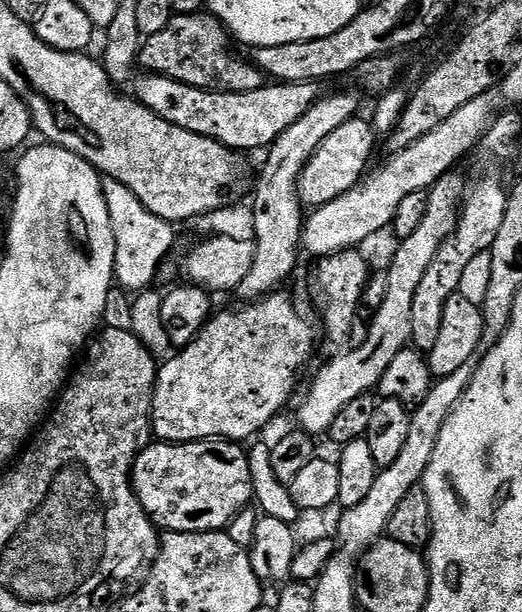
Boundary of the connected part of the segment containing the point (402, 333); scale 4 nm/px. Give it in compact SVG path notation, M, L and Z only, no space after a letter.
M455 171L449 172L445 174L445 176L443 176L443 178L441 178L436 185L431 186L429 190L429 211L425 211L425 219L421 222L421 227L417 227L417 231L413 231L413 235L409 235L409 239L398 242L397 247L399 247L399 250L392 255L391 266L386 266L385 269L386 273L389 275L389 288L387 290L387 294L385 295L385 303L381 303L381 307L374 310L372 317L375 318L372 319L371 326L369 326L367 329L367 338L365 338L364 341L356 347L356 349L348 348L346 351L343 351L348 351L348 353L343 353L340 355L340 357L333 358L332 361L328 363L327 367L316 377L315 383L312 385L311 390L309 390L307 393L307 402L305 402L299 409L299 421L297 421L297 425L298 428L302 429L304 433L309 433L312 435L320 435L319 433L326 434L328 430L330 430L331 424L337 419L337 415L341 415L341 411L345 406L347 406L349 403L353 403L353 399L357 399L362 393L371 393L372 390L378 386L381 375L385 375L385 370L389 367L389 363L393 363L393 358L397 356L397 351L408 348L409 342L411 341L411 324L413 323L413 298L417 296L417 287L421 287L421 279L425 279L425 271L429 271L429 267L433 267L433 259L437 259L437 251L441 251L441 247L444 245L444 243L446 243L448 239L451 238L452 234L455 233L455 227L459 222L461 202L465 197L465 185L463 189L463 181L457 174L458 172Z

